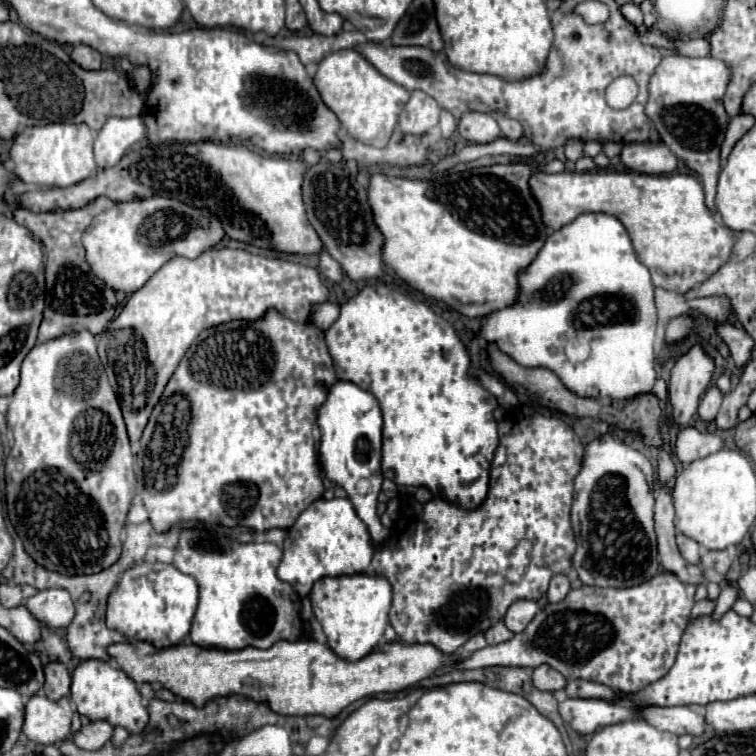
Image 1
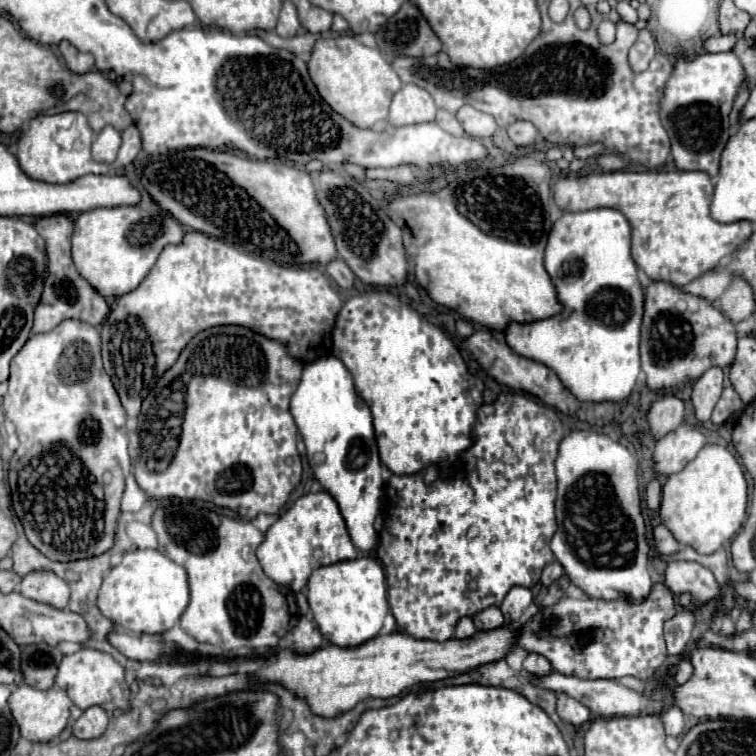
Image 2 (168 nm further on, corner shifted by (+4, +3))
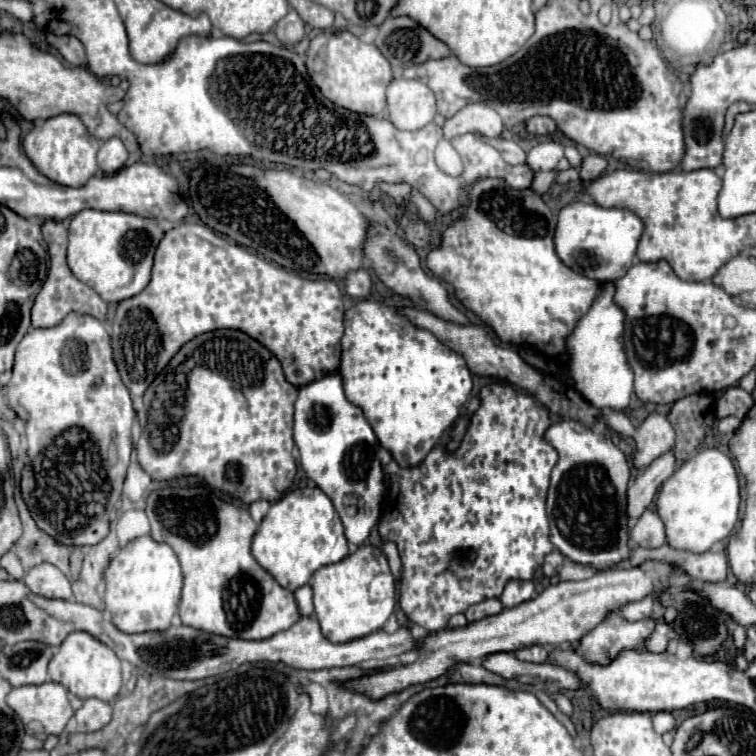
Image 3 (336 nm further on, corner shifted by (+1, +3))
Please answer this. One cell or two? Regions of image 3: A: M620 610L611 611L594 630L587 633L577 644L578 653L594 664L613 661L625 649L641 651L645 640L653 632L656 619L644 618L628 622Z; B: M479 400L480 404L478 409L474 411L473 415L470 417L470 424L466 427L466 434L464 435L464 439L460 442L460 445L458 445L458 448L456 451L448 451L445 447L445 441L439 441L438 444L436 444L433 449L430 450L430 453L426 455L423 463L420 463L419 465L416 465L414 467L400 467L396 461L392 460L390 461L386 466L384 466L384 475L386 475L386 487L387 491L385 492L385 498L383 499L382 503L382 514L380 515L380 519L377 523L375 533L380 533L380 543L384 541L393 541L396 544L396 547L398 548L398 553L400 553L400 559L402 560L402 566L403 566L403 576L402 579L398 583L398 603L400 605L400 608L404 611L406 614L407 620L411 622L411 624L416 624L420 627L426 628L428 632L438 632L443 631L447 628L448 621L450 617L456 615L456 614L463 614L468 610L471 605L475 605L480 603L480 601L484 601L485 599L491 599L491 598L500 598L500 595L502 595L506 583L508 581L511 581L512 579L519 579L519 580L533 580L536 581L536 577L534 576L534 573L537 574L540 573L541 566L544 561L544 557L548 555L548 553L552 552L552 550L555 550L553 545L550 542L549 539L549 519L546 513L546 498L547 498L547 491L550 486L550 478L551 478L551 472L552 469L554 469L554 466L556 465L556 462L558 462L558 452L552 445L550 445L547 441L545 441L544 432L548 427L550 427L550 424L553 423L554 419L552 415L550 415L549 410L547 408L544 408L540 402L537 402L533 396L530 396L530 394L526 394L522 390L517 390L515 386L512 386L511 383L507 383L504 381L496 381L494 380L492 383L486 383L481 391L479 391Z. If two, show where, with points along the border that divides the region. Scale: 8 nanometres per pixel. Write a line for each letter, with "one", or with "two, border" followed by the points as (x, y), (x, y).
A: one
B: one

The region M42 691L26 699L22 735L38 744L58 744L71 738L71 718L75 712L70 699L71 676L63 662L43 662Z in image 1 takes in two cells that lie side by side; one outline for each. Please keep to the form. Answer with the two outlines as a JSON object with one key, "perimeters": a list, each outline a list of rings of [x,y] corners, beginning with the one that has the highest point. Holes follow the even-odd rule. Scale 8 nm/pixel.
{"perimeters":[[[[47,659],[43,662],[43,672],[42,695],[53,701],[60,700],[63,697],[70,697],[71,676],[63,662]]],[[[42,693],[26,699],[22,735],[38,744],[58,744],[71,738],[71,718],[75,712],[70,697],[49,700]]]]}

